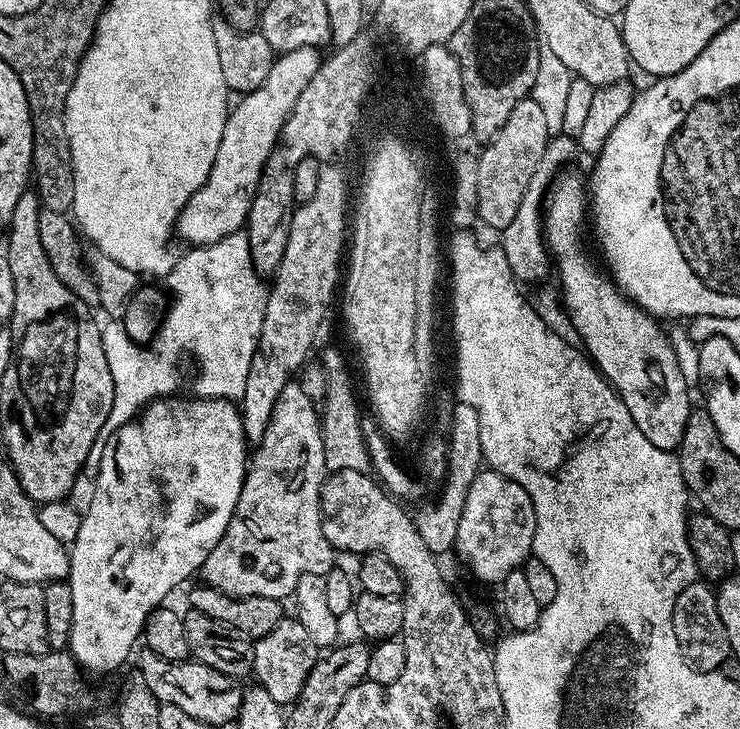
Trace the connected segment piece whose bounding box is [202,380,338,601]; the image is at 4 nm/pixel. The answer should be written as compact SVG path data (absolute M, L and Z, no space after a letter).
M291 380L280 392L277 402L274 404L273 414L270 416L269 426L266 428L262 440L255 444L253 454L246 464L244 474L244 485L240 491L240 497L236 503L234 514L230 518L230 522L226 526L226 530L222 534L222 538L214 546L214 550L210 550L210 554L206 558L202 569L203 583L210 588L217 588L220 592L225 592L228 596L261 596L262 598L270 598L271 600L283 601L284 596L291 597L298 586L298 578L302 578L302 574L311 572L317 578L323 578L333 565L337 563L338 552L332 547L330 542L326 540L323 534L323 526L320 521L320 487L326 479L326 469L324 466L324 439L320 433L320 417L317 401L310 398L310 394L306 394L305 388L299 384L299 381Z

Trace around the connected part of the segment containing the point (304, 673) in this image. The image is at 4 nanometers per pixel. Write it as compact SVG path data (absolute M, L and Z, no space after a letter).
M285 618L262 638L253 643L254 662L251 675L255 683L265 688L266 692L279 706L292 706L302 694L306 686L306 678L310 678L310 670L314 670L318 659L318 649L310 642L310 634L302 627L302 622L295 618Z

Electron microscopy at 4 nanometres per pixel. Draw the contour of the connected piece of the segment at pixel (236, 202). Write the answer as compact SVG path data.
M304 48L277 55L266 82L262 82L260 88L241 95L237 99L240 101L231 105L222 142L218 142L218 154L214 154L214 166L204 185L192 195L190 202L186 202L176 220L175 235L179 239L181 236L189 240L187 243L192 246L213 244L247 225L260 175L276 144L280 143L280 131L316 74L316 54L316 48Z

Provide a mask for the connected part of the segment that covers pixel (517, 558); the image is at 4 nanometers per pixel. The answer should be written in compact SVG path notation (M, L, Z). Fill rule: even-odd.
M481 470L474 482L470 482L462 518L458 518L454 548L460 551L461 558L472 567L478 579L496 586L533 555L535 529L536 515L530 494L509 476L495 470Z

